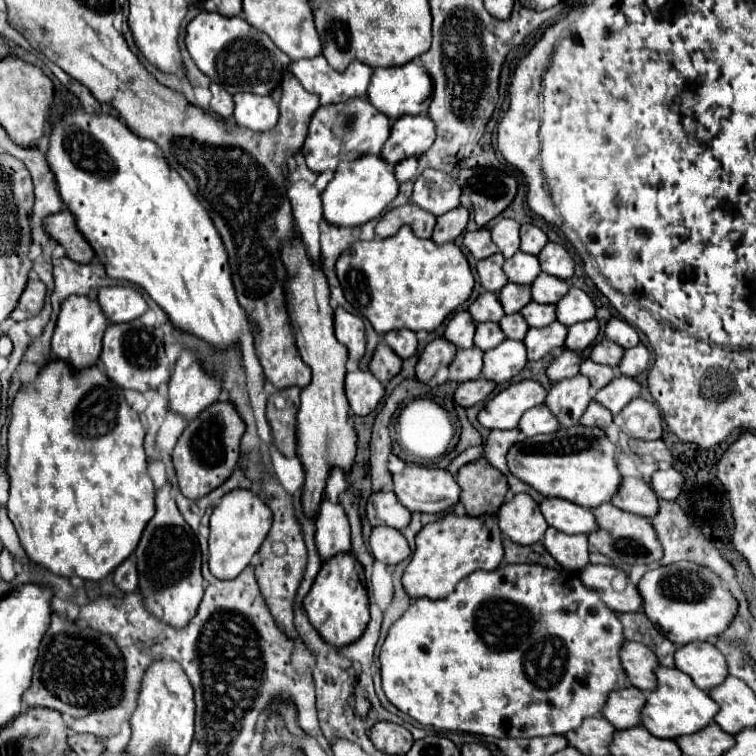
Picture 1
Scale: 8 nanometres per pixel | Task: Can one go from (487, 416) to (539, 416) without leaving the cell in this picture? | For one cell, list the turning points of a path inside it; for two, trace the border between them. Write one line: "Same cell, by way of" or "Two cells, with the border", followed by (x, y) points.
Two cells, with the border (518, 428), (520, 419), (527, 410), (546, 403)

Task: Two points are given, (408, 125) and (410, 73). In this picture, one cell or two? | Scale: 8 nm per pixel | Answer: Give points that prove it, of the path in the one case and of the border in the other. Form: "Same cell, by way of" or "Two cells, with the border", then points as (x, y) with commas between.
Two cells, with the border (392, 123), (395, 123), (399, 118), (402, 118), (406, 115), (426, 115)

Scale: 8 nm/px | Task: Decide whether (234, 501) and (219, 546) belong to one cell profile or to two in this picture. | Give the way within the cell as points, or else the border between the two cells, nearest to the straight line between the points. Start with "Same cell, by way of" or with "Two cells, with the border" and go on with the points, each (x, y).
Same cell, by way of (222, 524)

